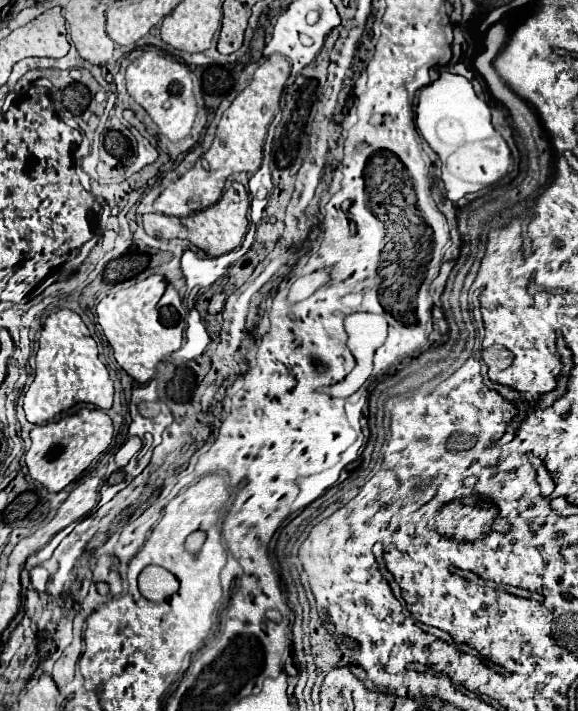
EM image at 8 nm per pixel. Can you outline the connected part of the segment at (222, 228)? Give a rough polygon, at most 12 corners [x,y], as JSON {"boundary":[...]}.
{"boundary":[[233,182],[221,202],[187,218],[145,214],[149,236],[185,238],[217,258],[249,230],[249,192]]}

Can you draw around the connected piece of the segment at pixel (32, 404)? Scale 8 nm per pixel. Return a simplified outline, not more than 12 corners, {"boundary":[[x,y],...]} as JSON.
{"boundary":[[81,316],[41,330],[31,424],[77,404],[113,406],[113,380]]}

